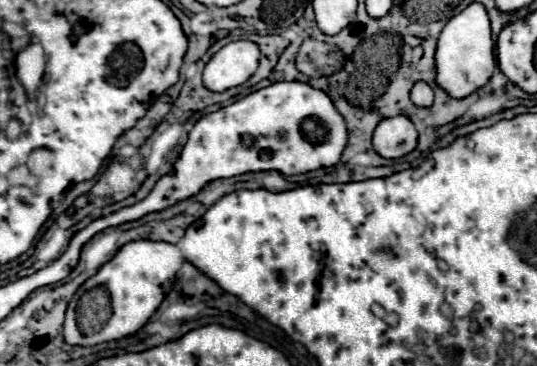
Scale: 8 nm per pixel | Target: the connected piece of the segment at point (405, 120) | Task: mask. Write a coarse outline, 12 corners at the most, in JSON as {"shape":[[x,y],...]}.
{"shape":[[387,117],[377,125],[373,147],[399,159],[417,145],[409,117]]}

